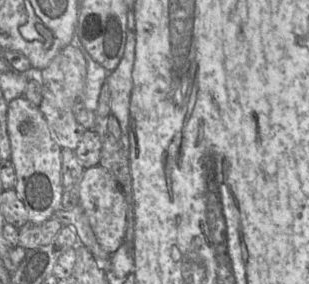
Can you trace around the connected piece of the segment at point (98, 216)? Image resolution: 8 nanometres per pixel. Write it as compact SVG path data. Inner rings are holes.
M98 164L84 170L78 189L79 205L83 208L98 243L109 254L113 254L124 242L126 230L127 201L119 183Z

